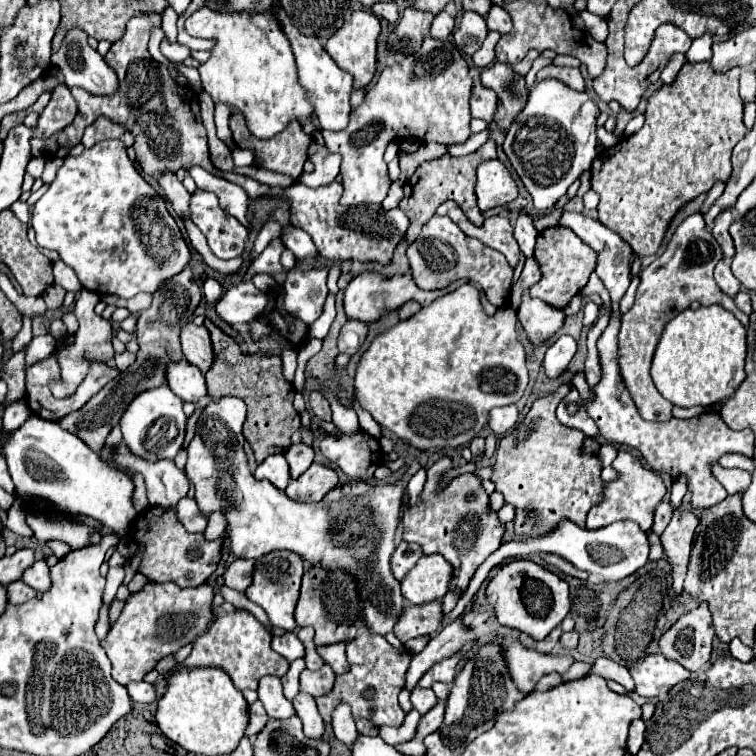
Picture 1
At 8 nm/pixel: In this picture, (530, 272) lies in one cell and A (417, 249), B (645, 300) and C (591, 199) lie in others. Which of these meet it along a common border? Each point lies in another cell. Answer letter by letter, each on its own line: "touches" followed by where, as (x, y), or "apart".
A: touches (509, 296)
B: apart
C: apart

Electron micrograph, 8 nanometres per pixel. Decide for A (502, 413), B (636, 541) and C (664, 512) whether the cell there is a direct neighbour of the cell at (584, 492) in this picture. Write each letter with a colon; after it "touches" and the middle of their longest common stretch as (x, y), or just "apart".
A: touches (508, 431)
B: touches (557, 525)
C: apart

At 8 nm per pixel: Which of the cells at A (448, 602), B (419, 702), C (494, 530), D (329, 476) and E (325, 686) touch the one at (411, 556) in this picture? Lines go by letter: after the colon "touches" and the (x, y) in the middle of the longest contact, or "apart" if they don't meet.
A: apart
B: apart
C: touches (413, 542)
D: apart
E: apart

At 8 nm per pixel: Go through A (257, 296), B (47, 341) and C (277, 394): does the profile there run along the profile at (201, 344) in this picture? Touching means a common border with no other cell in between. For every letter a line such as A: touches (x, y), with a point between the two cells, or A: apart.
A: apart
B: apart
C: touches (211, 347)

